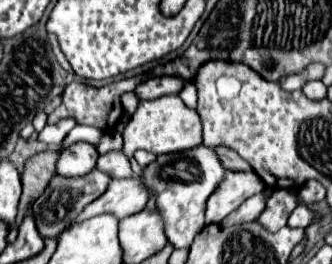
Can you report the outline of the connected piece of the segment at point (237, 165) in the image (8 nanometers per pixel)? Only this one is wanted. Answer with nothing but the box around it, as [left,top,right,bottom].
[214,145,250,171]

